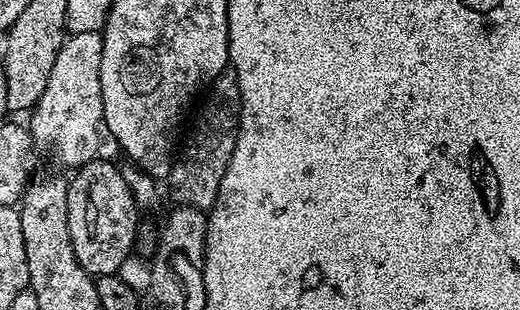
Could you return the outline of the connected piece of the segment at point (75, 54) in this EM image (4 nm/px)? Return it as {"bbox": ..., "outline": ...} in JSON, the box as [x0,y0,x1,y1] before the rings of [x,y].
{"bbox":[30,31,104,169],"outline":[[[91,31],[90,33],[78,33],[77,35],[69,34],[64,40],[62,49],[58,53],[58,61],[54,61],[54,69],[50,69],[50,81],[46,81],[46,93],[42,93],[42,97],[36,102],[36,106],[30,112],[30,130],[32,133],[32,141],[37,148],[49,151],[54,158],[60,159],[61,163],[71,169],[79,169],[92,162],[101,154],[100,151],[100,131],[102,135],[102,128],[104,127],[104,110],[102,109],[102,45],[104,44],[104,37],[101,32]]]}

